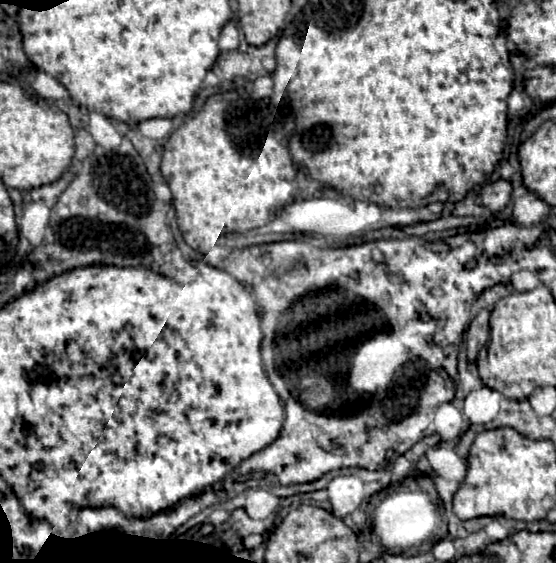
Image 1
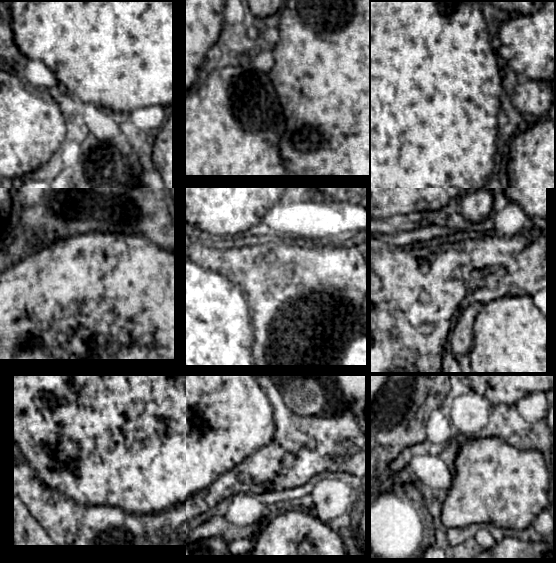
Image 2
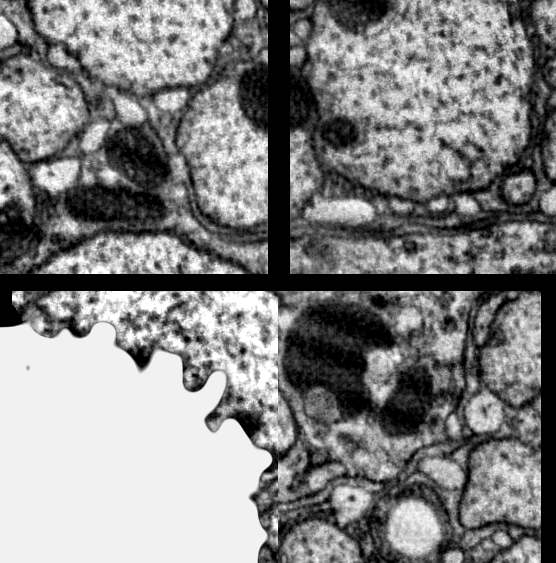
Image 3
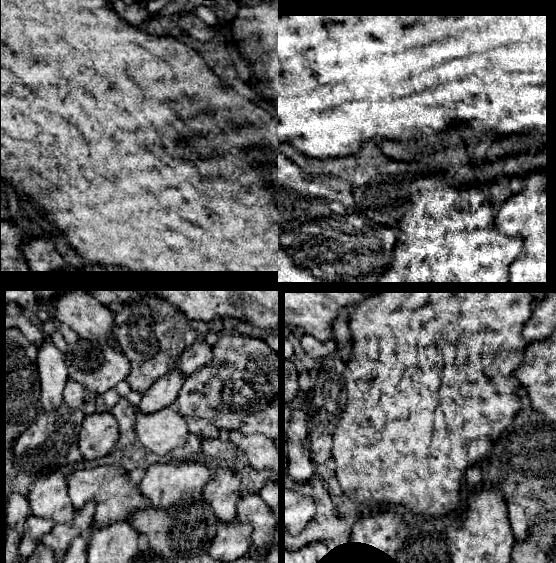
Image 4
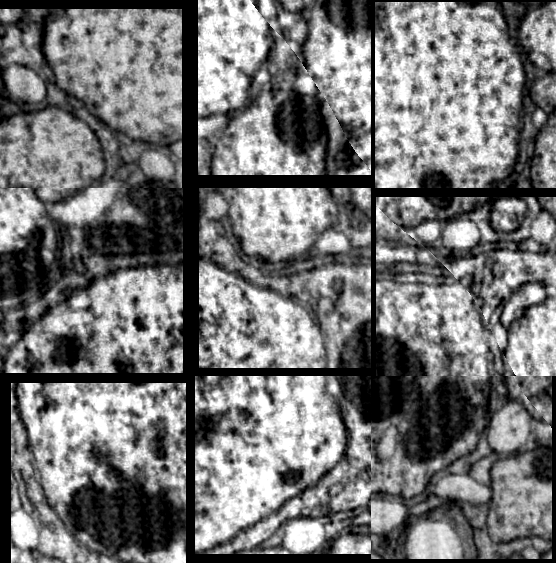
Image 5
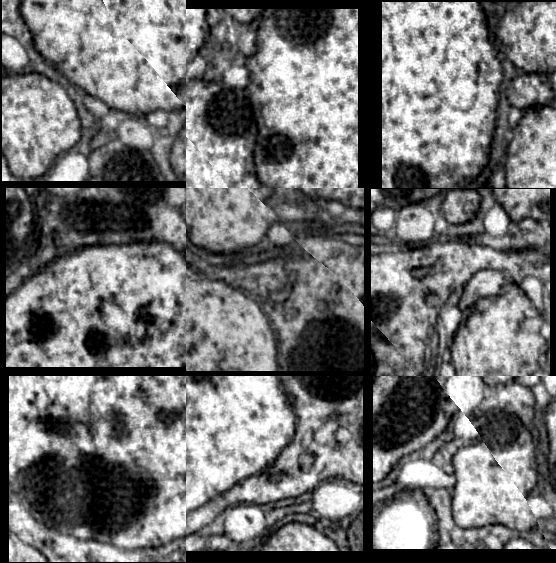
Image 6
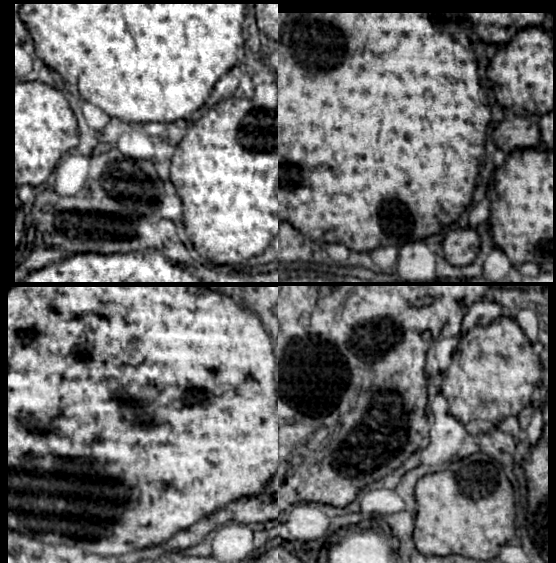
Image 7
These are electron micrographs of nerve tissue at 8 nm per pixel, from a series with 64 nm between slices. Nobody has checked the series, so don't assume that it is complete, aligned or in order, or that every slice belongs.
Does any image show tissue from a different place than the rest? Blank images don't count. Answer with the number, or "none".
4

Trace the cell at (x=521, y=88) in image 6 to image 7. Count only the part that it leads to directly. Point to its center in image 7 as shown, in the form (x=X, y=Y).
(x=521, y=132)

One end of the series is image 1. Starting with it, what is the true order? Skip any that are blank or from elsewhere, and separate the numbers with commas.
1, 2, 3, 5, 6, 7

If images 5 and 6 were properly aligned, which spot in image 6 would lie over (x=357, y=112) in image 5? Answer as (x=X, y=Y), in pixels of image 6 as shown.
(x=302, y=125)

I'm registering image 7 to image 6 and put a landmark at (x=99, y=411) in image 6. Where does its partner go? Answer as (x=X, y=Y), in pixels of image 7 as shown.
(x=77, y=414)

